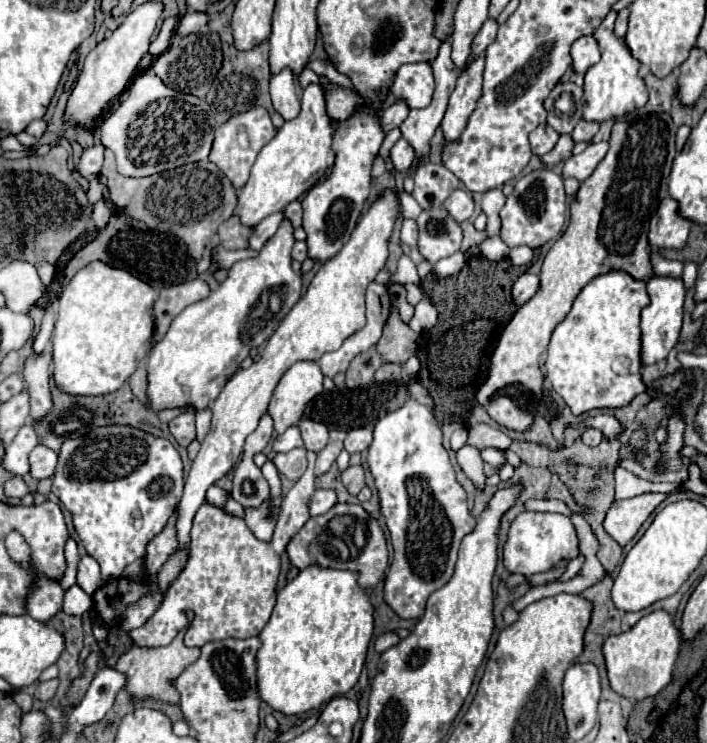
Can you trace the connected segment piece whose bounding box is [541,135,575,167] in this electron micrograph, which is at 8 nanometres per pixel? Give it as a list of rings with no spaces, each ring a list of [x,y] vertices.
[[[561,135],[561,137],[559,137],[559,141],[557,141],[557,145],[555,145],[547,155],[543,155],[543,157],[541,157],[541,161],[543,161],[545,165],[553,167],[555,163],[569,159],[569,157],[571,157],[573,147],[575,147],[573,139],[571,139],[569,135]]]

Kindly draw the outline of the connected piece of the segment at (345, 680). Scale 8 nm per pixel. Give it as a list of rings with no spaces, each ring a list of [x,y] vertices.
[[[311,565],[311,567],[303,569],[303,571],[299,571],[299,575],[293,581],[289,581],[277,593],[273,615],[271,615],[269,623],[265,625],[265,629],[259,635],[259,639],[263,643],[259,647],[259,651],[257,651],[257,693],[259,693],[259,699],[265,701],[273,711],[279,711],[283,715],[301,715],[301,713],[307,713],[311,709],[321,707],[323,703],[331,701],[333,697],[345,695],[357,683],[357,679],[361,675],[371,635],[373,635],[373,607],[369,603],[369,595],[357,585],[357,573],[353,573],[353,571],[341,571],[341,569],[323,569],[323,567],[317,567],[317,565]]]

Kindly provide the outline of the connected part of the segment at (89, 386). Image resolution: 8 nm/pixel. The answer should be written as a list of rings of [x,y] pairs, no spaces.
[[[93,261],[69,281],[67,289],[59,297],[59,317],[53,329],[53,379],[59,391],[69,395],[105,395],[117,391],[133,371],[147,359],[153,339],[153,303],[157,291],[133,277],[123,269],[109,267],[101,261]]]

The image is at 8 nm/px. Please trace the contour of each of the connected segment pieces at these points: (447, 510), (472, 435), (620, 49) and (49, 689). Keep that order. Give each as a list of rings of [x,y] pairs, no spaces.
[[[407,399],[401,409],[387,413],[381,421],[377,421],[375,439],[367,455],[381,499],[381,513],[387,519],[393,543],[393,563],[385,577],[385,603],[403,619],[419,619],[423,615],[427,597],[451,579],[461,539],[475,527],[475,519],[467,509],[465,491],[457,481],[449,453],[441,445],[441,437],[443,433],[433,411],[415,399]]]
[[[477,423],[469,429],[469,445],[477,447],[477,449],[485,449],[485,447],[495,447],[495,449],[509,449],[511,445],[511,437],[485,425],[485,423]]]
[[[611,11],[603,19],[599,29],[593,33],[593,37],[599,43],[601,61],[585,73],[585,87],[583,87],[583,91],[585,91],[585,95],[583,95],[583,99],[585,99],[583,119],[585,121],[607,121],[613,117],[623,117],[623,115],[633,113],[635,109],[639,109],[647,103],[647,87],[645,87],[643,79],[637,75],[641,63],[631,55],[627,45],[615,37],[615,33],[613,33],[615,19],[617,19],[617,13]]]
[[[49,679],[49,681],[43,681],[43,683],[39,683],[39,687],[35,689],[35,697],[39,699],[39,701],[49,701],[49,699],[53,699],[53,695],[55,695],[55,691],[57,691],[57,687],[59,687],[59,679]]]

